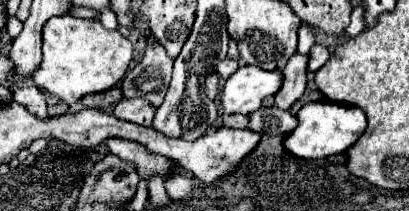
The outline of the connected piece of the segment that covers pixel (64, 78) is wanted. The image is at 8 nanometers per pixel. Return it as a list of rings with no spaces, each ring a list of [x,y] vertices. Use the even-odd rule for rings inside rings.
[[[57,16],[43,28],[43,62],[33,82],[65,104],[73,104],[87,94],[115,88],[123,80],[129,62],[131,42],[119,30],[105,30],[99,20]]]

